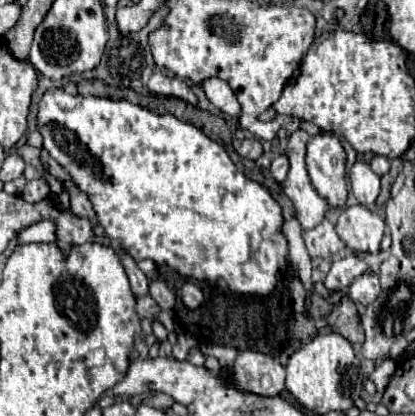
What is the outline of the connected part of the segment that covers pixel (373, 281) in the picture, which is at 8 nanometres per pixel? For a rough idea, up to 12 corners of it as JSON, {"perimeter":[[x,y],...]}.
{"perimeter":[[374,273],[356,277],[348,297],[364,307],[380,295],[380,281]]}

